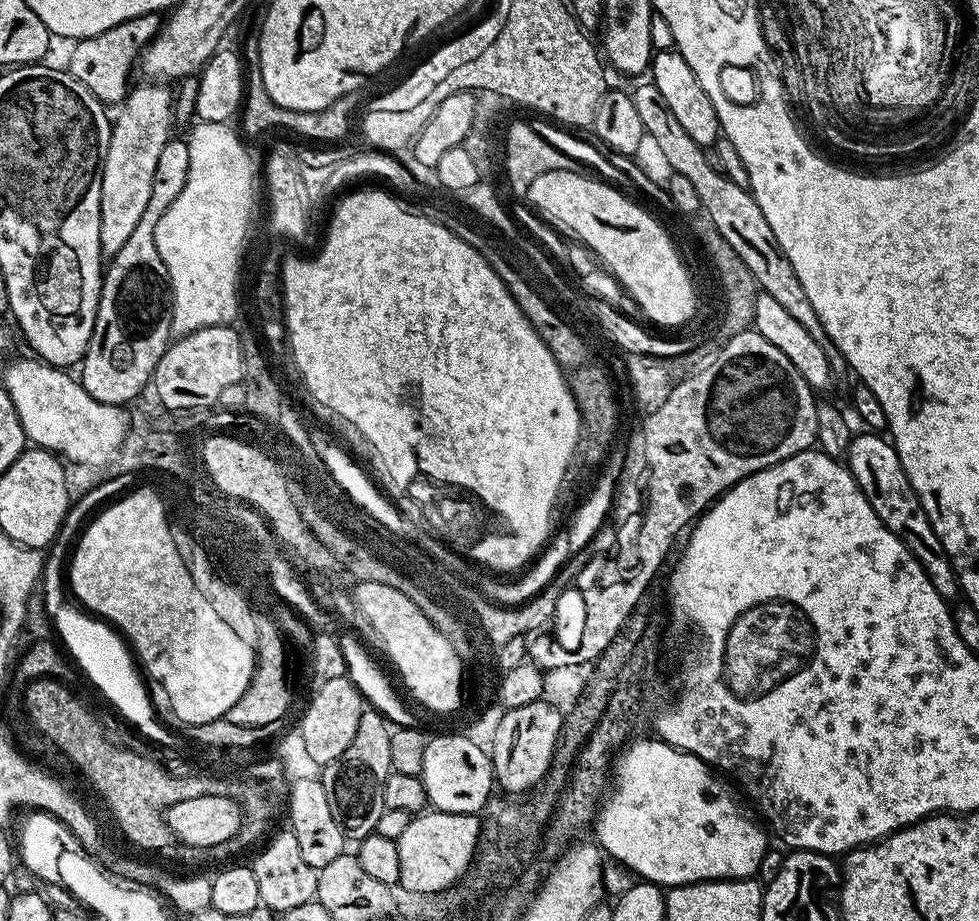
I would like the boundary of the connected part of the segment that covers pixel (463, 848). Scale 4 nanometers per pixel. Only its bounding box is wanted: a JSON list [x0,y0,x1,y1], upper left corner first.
[397,810,481,894]

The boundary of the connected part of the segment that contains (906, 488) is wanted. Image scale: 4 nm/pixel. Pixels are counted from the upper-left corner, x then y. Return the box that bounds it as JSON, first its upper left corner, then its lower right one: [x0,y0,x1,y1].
[846,430,961,602]

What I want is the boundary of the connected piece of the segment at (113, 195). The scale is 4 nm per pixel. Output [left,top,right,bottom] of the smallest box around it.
[99,82,174,258]

